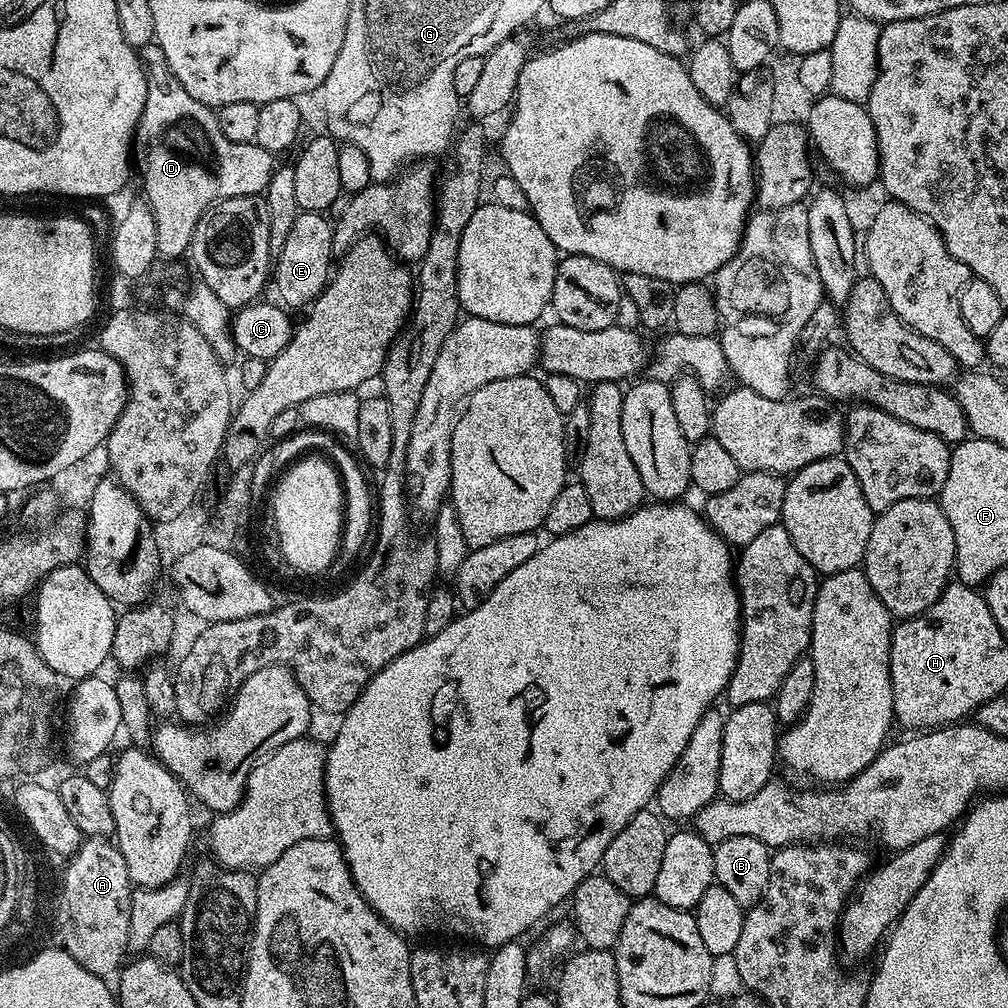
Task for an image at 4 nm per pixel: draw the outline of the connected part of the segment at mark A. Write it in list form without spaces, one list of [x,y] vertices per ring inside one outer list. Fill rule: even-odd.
[[[88,838],[81,843],[80,849],[67,861],[68,868],[62,874],[67,882],[67,905],[65,912],[65,930],[68,947],[65,952],[86,966],[90,974],[112,978],[119,973],[128,952],[128,915],[134,895],[134,885],[126,870],[126,858],[122,858],[119,848],[108,838]]]

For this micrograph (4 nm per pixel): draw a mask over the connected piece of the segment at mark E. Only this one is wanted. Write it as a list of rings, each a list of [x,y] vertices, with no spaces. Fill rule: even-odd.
[[[303,210],[294,218],[294,227],[286,234],[286,242],[282,245],[282,254],[274,257],[274,267],[270,272],[270,280],[276,283],[279,303],[289,309],[307,309],[312,301],[320,296],[320,291],[328,285],[330,273],[334,268],[332,251],[333,221],[327,215]]]

